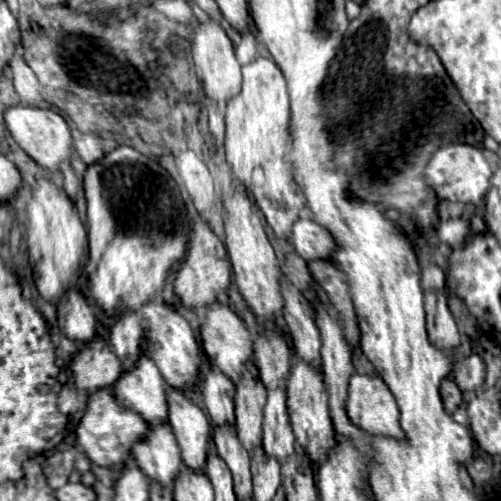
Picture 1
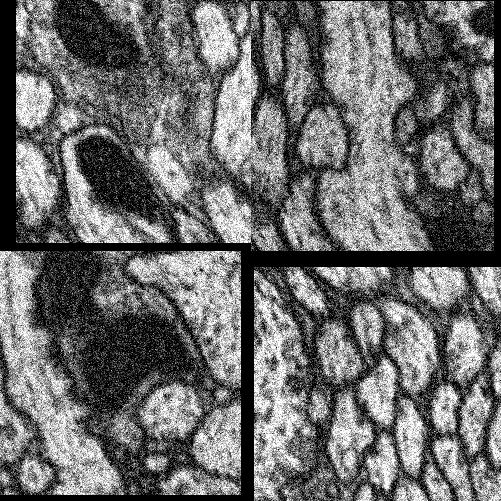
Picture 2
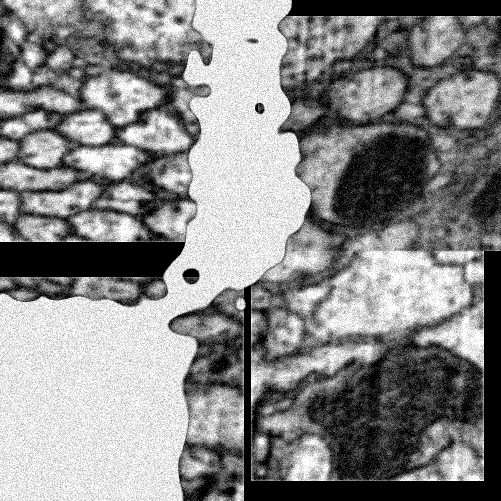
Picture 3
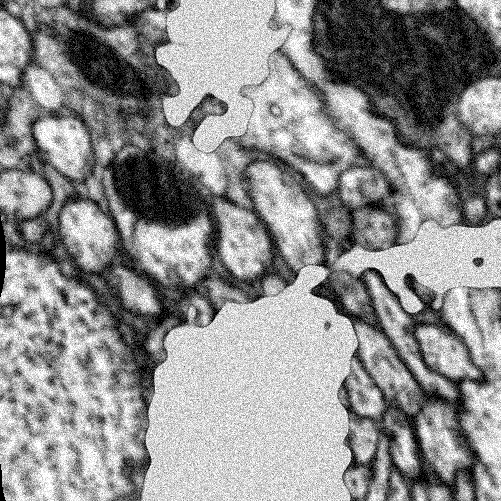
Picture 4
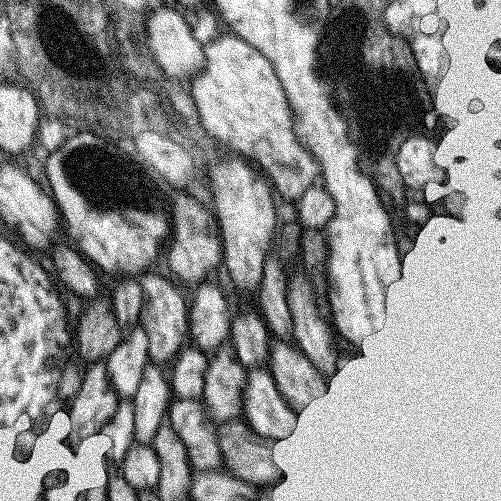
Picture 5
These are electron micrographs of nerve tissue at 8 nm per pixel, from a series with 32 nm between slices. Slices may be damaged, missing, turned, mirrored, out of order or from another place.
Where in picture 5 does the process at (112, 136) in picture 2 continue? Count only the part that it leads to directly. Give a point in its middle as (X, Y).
(115, 218)

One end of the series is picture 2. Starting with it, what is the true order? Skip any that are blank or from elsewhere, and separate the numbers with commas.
2, 5, 1, 4, 3

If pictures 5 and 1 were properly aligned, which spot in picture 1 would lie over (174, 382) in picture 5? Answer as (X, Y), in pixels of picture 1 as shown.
(207, 405)

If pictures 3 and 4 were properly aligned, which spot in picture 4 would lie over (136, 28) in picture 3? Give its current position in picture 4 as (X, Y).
(124, 438)

